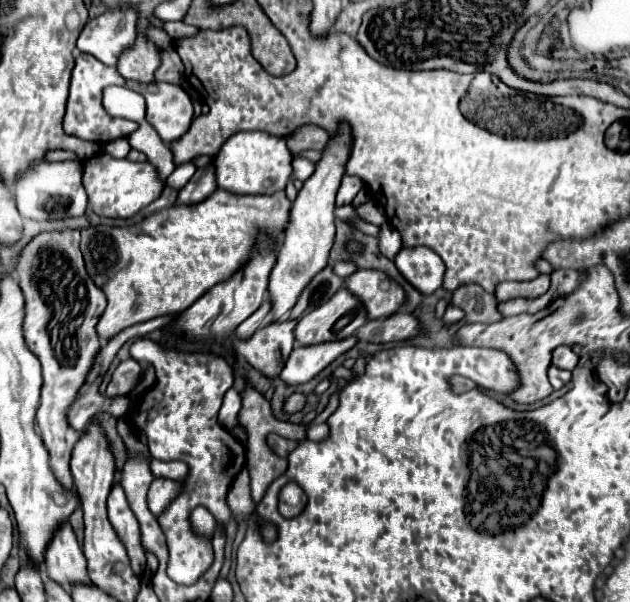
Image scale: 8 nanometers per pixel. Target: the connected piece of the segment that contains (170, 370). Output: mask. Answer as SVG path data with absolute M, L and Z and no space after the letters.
M141 337L137 341L133 341L133 345L129 347L129 355L139 361L139 363L149 363L155 369L157 381L151 389L147 389L143 393L143 401L141 397L135 403L135 409L129 409L129 423L133 425L133 429L141 429L143 435L147 437L147 447L149 453L155 459L161 461L185 461L189 465L189 473L183 479L183 489L179 491L179 495L167 505L167 509L157 517L165 537L167 537L167 545L169 545L169 555L173 557L173 571L167 571L167 575L175 581L175 583L185 583L191 585L195 583L214 561L214 551L211 549L211 543L207 543L207 539L198 539L191 531L189 524L189 513L191 509L195 509L197 505L205 505L207 509L211 509L216 521L223 524L226 529L231 517L231 511L227 505L227 493L233 483L233 477L239 473L246 465L245 447L237 441L237 437L233 437L227 429L223 429L217 423L217 413L219 407L223 403L223 395L233 387L233 367L219 355L213 353L181 353L181 351L173 351L173 349L165 349L161 347L157 341Z

